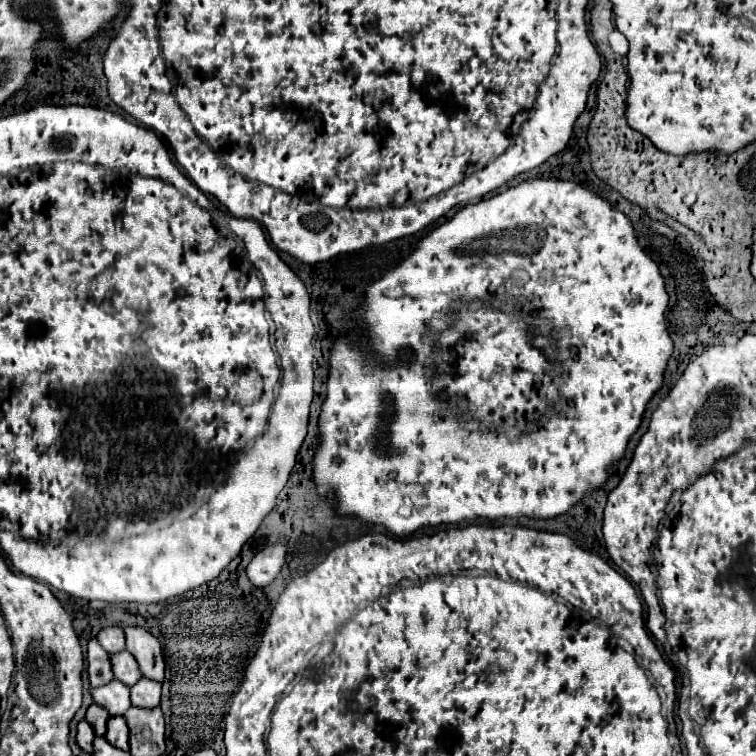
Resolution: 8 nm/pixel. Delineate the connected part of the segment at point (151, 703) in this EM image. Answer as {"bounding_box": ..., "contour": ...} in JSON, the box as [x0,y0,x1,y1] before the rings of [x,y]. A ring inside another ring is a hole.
{"bounding_box":[130,679,160,707],"contour":[[[140,679],[130,689],[130,699],[132,705],[136,707],[158,707],[160,705],[160,683],[152,683],[150,679]]]}

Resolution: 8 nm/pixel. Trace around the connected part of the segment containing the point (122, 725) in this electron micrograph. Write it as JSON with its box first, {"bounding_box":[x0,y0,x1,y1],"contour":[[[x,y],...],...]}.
{"bounding_box":[104,717,130,751],"contour":[[[110,717],[110,721],[108,721],[108,731],[106,731],[104,737],[106,737],[114,747],[118,747],[118,749],[122,749],[122,751],[128,751],[128,749],[130,749],[130,745],[128,745],[128,733],[130,733],[130,729],[128,729],[124,717]]]}

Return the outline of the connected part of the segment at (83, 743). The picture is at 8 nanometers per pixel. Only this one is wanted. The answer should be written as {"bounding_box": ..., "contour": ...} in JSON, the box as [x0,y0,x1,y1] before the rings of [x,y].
{"bounding_box":[76,719,94,753],"contour":[[[82,719],[78,723],[78,735],[76,735],[76,743],[80,749],[84,749],[86,753],[92,753],[92,741],[94,741],[94,731],[92,727],[88,727],[88,723]]]}

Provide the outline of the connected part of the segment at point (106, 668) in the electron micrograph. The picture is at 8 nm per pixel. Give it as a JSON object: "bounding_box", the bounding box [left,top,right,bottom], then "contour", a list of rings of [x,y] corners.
{"bounding_box":[88,639,114,687],"contour":[[[94,639],[88,643],[88,677],[90,677],[90,687],[102,687],[114,679],[112,673],[112,663],[110,655],[100,647],[100,643]]]}

